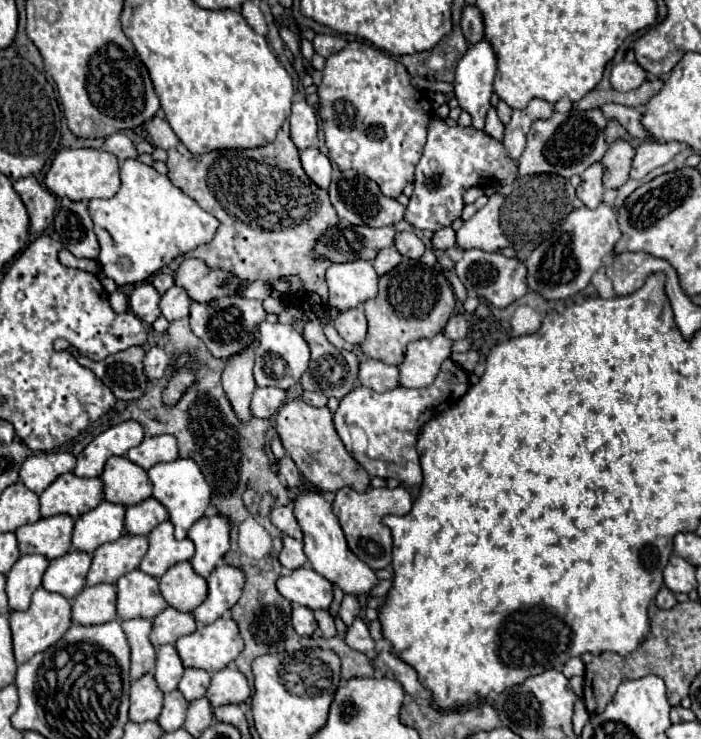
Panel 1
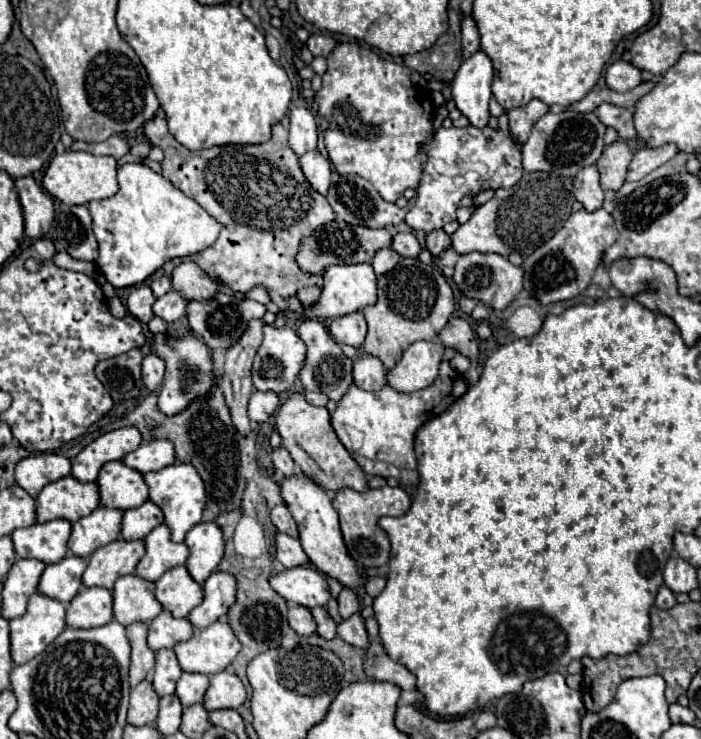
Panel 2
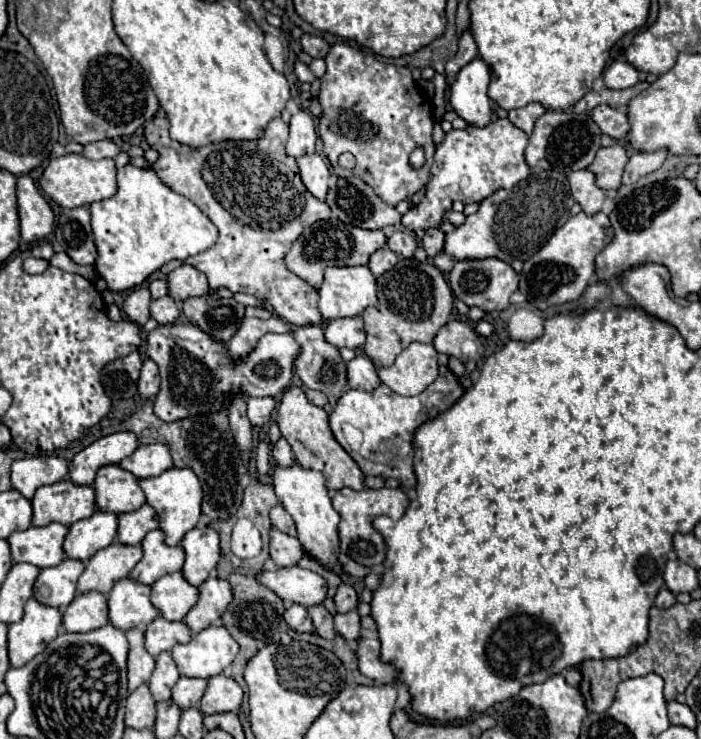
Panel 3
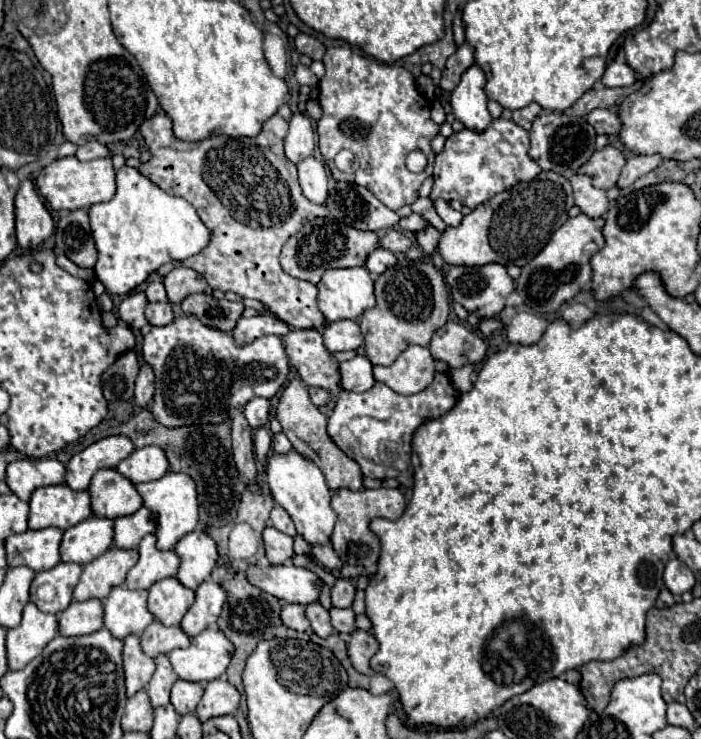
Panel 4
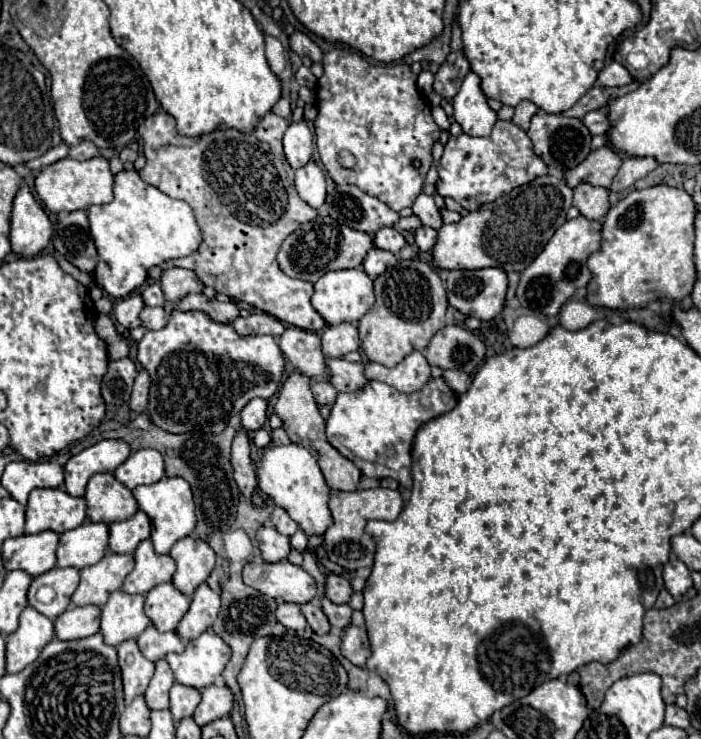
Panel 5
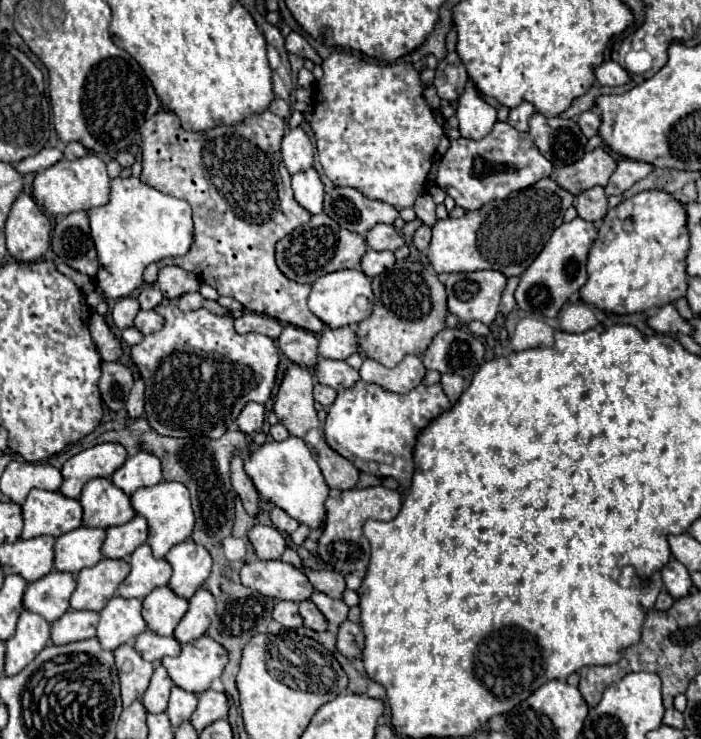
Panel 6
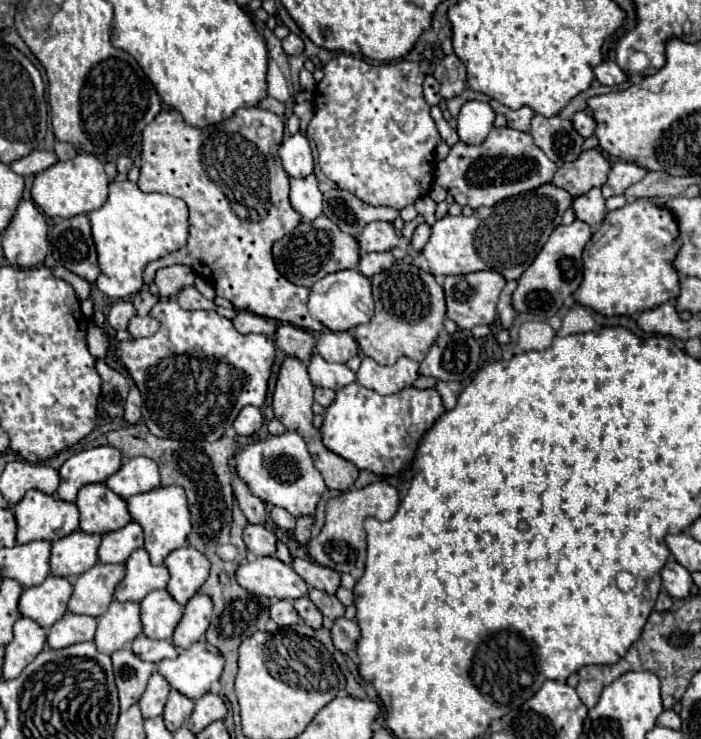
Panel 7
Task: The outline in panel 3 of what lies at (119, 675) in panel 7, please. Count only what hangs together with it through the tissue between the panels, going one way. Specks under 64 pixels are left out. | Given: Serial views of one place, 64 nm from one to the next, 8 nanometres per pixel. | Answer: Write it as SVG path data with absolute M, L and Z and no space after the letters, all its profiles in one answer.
M134 628L126 632L128 638L128 692L146 684L154 672L154 658L144 648L144 632Z

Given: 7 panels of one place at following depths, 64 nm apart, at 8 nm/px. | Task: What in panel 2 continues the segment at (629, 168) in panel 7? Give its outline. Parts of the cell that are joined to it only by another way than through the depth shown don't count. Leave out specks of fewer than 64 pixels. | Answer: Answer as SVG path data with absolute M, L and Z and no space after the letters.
M664 144L660 148L640 148L634 152L634 158L628 166L628 174L626 180L628 182L636 182L640 178L644 178L646 174L650 174L652 170L660 168L664 162L668 162L670 158L674 158L678 154L678 148L674 144Z

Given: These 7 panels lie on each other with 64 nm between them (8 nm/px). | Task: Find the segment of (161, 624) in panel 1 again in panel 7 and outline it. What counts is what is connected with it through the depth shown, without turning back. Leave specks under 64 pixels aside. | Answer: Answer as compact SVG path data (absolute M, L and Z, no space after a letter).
M140 634L134 642L132 642L132 652L146 662L160 662L164 658L176 658L178 652L172 646L172 642L168 640L148 640L144 634Z

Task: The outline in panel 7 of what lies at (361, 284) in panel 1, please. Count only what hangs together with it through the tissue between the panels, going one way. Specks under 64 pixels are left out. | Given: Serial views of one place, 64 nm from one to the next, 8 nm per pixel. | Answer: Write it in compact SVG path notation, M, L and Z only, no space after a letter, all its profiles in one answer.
M340 270L324 276L310 288L308 300L310 314L332 332L348 332L358 324L368 322L374 316L374 302L370 292L370 280L358 270Z

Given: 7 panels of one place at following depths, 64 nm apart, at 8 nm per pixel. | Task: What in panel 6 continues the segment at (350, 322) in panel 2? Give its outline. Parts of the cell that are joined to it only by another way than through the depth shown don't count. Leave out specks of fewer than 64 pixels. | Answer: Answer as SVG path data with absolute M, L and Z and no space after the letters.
M348 326L336 328L336 330L326 328L322 332L320 346L318 346L320 356L332 358L332 360L346 360L354 352L358 352L358 338L352 328L348 328Z

